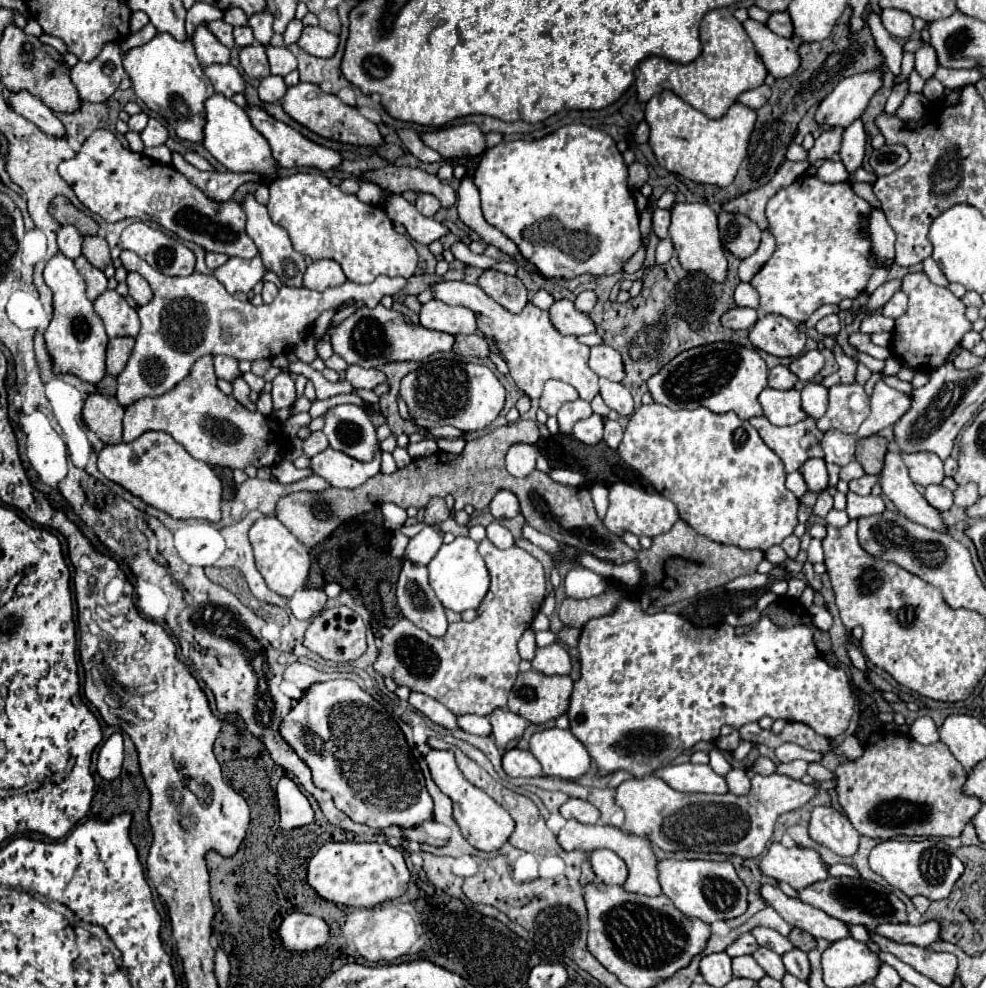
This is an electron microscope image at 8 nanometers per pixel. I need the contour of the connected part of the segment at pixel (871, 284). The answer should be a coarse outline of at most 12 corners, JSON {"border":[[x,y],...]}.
{"border":[[878,267],[868,281],[866,293],[876,291],[888,275],[888,267]]}

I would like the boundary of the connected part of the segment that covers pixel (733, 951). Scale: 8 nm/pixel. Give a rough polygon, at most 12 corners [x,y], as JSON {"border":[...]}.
{"border":[[744,933],[726,949],[730,957],[752,955],[758,945],[752,933]]}

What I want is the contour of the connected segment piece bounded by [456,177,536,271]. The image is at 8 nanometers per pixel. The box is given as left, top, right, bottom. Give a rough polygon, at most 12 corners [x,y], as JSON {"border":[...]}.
{"border":[[472,177],[457,191],[460,221],[482,240],[512,255],[520,267],[536,271],[516,245],[488,224]]}

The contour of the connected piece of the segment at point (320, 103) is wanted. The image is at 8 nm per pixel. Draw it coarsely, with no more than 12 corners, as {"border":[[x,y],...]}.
{"border":[[314,83],[290,87],[282,107],[294,121],[350,145],[382,135],[356,107]]}

